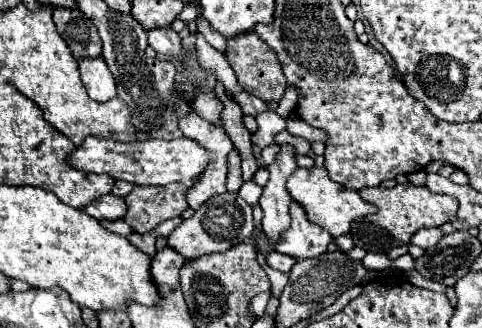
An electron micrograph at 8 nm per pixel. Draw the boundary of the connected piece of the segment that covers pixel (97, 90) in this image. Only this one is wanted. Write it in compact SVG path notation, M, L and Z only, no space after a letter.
M102 57L82 59L80 61L80 75L82 75L82 83L84 83L90 99L104 103L104 101L110 101L112 97L116 97L114 77Z

